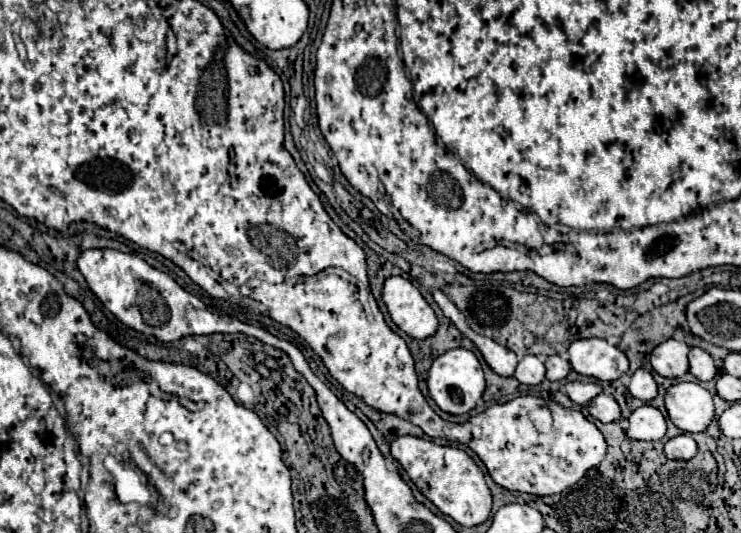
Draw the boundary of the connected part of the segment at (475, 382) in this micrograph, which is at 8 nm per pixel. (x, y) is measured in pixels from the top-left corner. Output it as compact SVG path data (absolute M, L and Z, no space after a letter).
M454 348L454 350L448 350L442 356L438 356L428 370L426 382L428 382L428 392L430 392L432 400L440 406L440 410L444 410L448 414L470 412L484 392L484 372L480 368L480 362L474 356L474 352L466 350L466 348Z

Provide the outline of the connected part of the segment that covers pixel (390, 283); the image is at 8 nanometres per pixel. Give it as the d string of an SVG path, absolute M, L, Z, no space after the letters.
M390 276L382 288L382 300L394 324L408 336L424 340L438 328L438 320L420 290L402 276Z

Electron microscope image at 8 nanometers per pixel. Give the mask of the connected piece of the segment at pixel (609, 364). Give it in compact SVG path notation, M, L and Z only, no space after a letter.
M602 338L576 340L568 348L572 370L598 380L618 380L628 370L628 358Z

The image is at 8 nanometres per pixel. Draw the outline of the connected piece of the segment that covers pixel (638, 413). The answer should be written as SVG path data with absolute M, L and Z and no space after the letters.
M650 404L636 408L626 424L626 436L634 440L660 440L666 434L666 420L660 410Z

